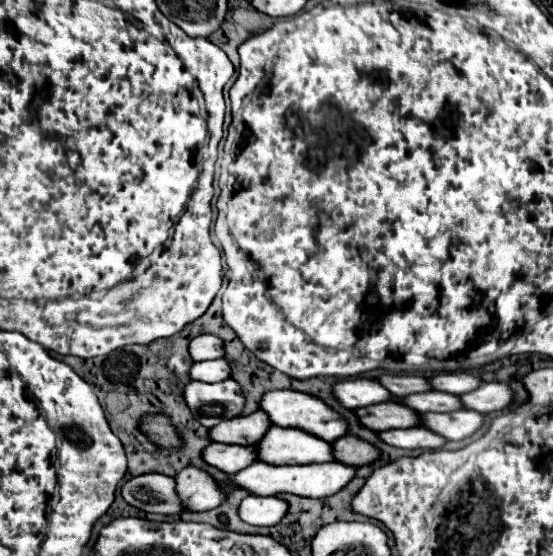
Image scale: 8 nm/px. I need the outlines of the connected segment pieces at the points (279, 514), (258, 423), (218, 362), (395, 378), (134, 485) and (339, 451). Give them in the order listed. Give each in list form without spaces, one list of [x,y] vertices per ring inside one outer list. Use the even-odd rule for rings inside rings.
[[[248,495],[240,507],[238,515],[248,525],[276,525],[286,513],[286,501],[278,497],[252,497]]]
[[[256,411],[252,415],[238,415],[236,419],[222,421],[220,425],[208,429],[208,437],[214,443],[226,443],[226,445],[256,445],[260,437],[270,427],[270,421],[264,417],[264,413]]]
[[[214,359],[214,361],[200,361],[194,363],[190,369],[190,379],[192,381],[202,381],[202,383],[218,383],[228,379],[228,363],[224,359]]]
[[[380,375],[376,377],[376,381],[380,385],[384,385],[394,397],[404,397],[410,393],[422,393],[422,391],[430,391],[428,389],[428,381],[420,375]]]
[[[158,473],[132,477],[122,485],[122,497],[128,505],[146,513],[172,515],[184,511],[174,493],[174,479]]]
[[[344,435],[336,441],[332,441],[330,445],[332,445],[334,461],[350,465],[350,467],[370,465],[372,461],[378,459],[378,449],[354,435]]]

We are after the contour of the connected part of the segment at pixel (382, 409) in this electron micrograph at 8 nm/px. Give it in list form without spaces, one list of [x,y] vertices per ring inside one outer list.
[[[392,401],[356,409],[356,417],[360,425],[372,431],[416,427],[416,413],[412,413],[412,409],[404,409],[404,405],[392,405]]]

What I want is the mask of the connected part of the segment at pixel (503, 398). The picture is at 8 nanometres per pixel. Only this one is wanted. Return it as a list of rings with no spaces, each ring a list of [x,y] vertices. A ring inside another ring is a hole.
[[[484,383],[478,389],[460,395],[460,403],[468,411],[494,413],[506,409],[514,399],[514,391],[506,383]]]

